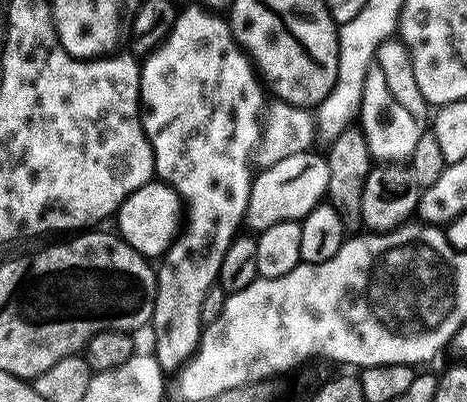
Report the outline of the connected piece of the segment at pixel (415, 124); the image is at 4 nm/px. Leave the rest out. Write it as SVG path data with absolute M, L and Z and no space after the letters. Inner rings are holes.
M388 38L383 41L372 58L368 68L366 95L363 97L360 112L357 116L358 127L363 130L363 137L369 148L372 161L383 166L399 166L410 161L421 134L429 128L429 105L417 86L417 78L413 78L411 56L407 53L403 41L398 38Z

